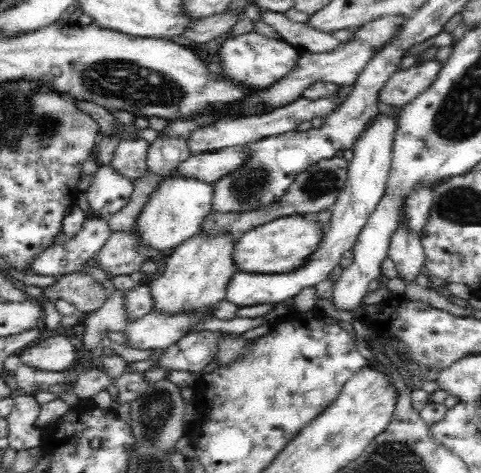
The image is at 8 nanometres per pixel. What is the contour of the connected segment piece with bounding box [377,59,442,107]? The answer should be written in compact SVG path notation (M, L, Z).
M433 59L396 71L380 89L377 102L403 107L436 80L441 66Z

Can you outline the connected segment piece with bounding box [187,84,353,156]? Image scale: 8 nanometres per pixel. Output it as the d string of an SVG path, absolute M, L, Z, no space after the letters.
M338 86L338 92L332 96L309 99L303 96L291 101L288 106L278 107L268 111L267 113L258 113L256 116L244 116L236 118L222 119L212 126L200 126L194 128L194 132L189 134L187 138L187 145L192 156L197 154L204 154L207 152L214 152L221 148L228 148L234 146L244 146L249 142L256 142L269 136L276 136L290 131L296 131L296 127L306 120L312 120L316 116L325 117L329 112L338 108L346 100L346 97L351 93L353 86Z

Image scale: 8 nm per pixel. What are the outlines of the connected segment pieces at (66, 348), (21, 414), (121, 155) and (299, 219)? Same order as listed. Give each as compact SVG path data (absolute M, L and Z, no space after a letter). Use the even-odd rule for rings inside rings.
M55 335L27 347L20 352L19 358L21 364L30 368L44 372L62 372L73 365L77 351L69 337Z
M21 394L13 395L14 406L8 413L8 444L15 451L28 451L36 448L41 443L38 435L36 418L40 408L34 395Z
M122 140L116 147L111 167L120 176L130 181L142 178L148 174L147 148L150 146L147 140Z
M291 215L276 218L240 236L234 253L235 265L238 271L250 274L291 273L319 249L323 238L324 232L311 216Z

